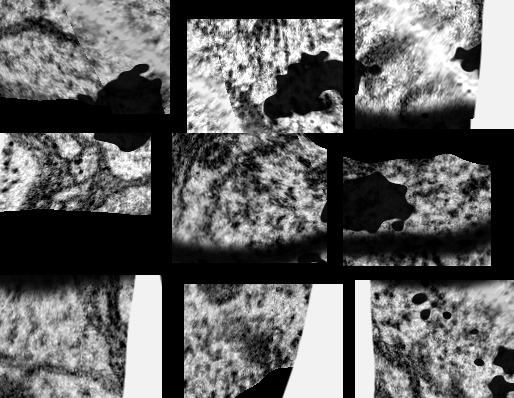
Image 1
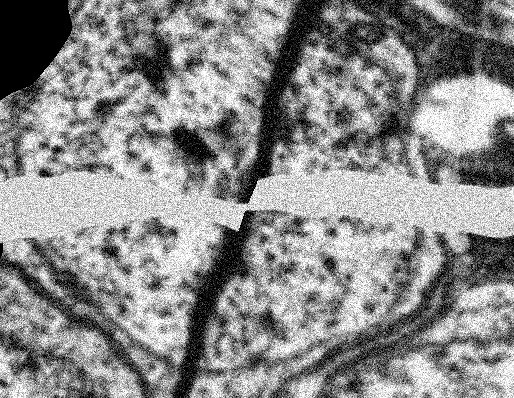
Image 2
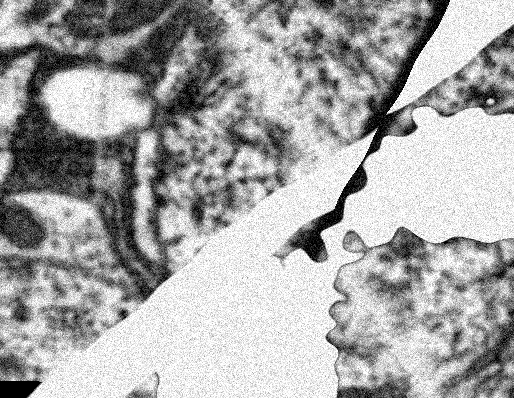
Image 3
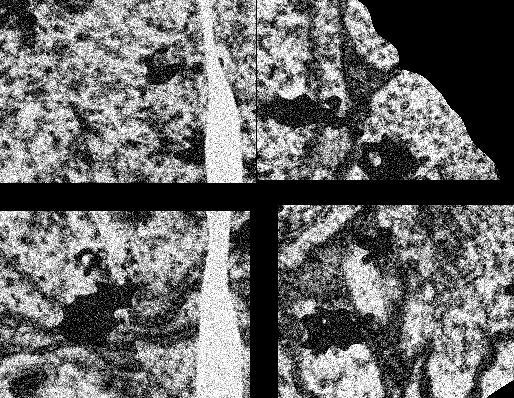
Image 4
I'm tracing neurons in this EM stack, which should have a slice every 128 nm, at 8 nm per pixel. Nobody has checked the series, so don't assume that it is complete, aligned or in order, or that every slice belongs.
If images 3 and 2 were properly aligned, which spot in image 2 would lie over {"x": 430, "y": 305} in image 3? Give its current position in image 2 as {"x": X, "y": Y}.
{"x": 173, "y": 306}

